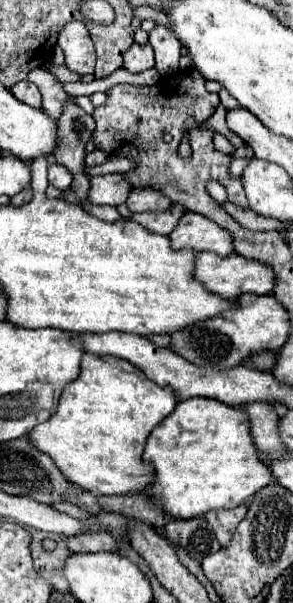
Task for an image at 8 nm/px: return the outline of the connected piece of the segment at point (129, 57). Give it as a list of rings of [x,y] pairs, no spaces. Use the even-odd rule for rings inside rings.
[[[133,44],[123,56],[123,68],[133,72],[133,74],[145,72],[145,70],[149,70],[153,66],[155,66],[155,62],[153,62],[153,48],[149,44],[145,44],[145,46]]]

